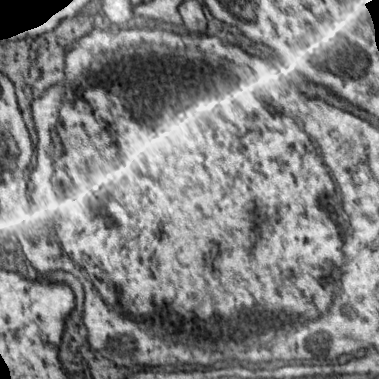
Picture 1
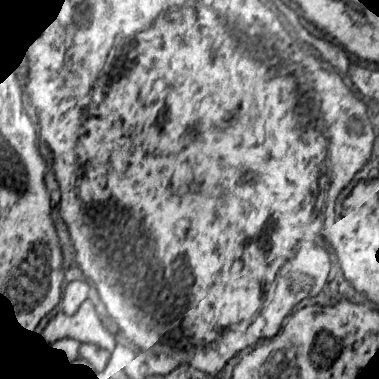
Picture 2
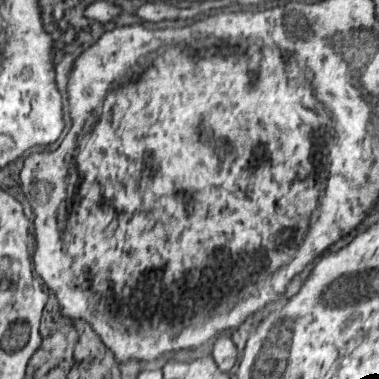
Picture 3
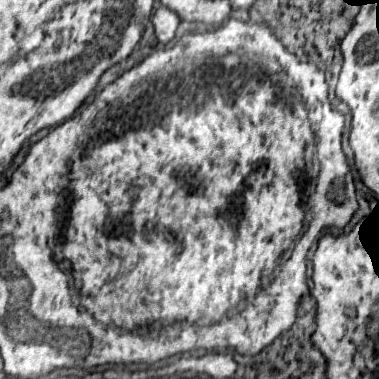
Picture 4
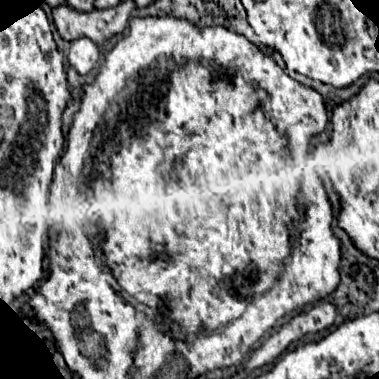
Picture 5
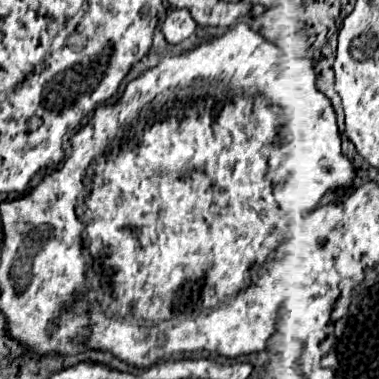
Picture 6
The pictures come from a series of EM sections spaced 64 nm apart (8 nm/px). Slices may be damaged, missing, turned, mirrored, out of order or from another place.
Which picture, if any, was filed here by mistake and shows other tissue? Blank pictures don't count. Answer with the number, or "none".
none

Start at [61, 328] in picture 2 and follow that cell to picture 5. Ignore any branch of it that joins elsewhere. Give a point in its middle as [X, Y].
[100, 25]

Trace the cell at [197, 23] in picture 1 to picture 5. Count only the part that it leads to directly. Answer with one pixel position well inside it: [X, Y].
[84, 56]

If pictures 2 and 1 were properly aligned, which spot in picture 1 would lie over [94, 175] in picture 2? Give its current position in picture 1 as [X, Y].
[259, 117]

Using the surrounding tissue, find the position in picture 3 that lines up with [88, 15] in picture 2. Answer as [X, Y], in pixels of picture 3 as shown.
[378, 117]

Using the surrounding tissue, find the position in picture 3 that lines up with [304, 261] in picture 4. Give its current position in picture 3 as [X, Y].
[73, 122]

